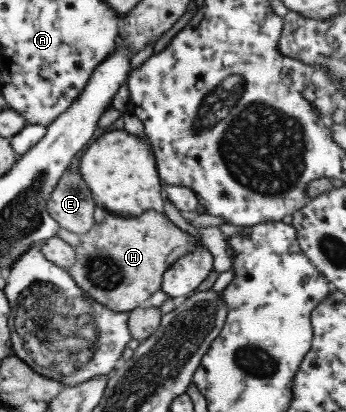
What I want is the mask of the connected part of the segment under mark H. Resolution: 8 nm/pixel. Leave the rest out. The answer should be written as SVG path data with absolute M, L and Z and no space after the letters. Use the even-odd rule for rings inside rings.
M104 211L103 217L101 223L95 223L86 234L80 236L80 243L73 246L76 263L66 271L83 293L93 300L95 306L104 305L116 313L132 311L144 305L146 299L160 289L162 274L172 262L186 254L192 246L202 245L196 237L180 231L168 218L156 211L140 213L136 217L120 217Z

